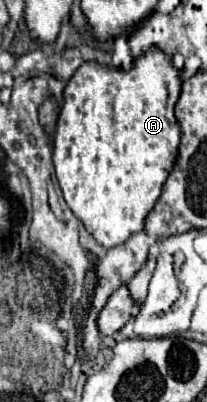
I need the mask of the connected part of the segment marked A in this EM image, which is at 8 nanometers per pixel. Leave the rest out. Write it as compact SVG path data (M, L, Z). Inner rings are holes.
M150 47L144 55L140 55L138 59L132 61L130 69L120 69L120 67L112 67L112 65L102 65L98 61L84 61L76 73L70 77L70 81L64 87L64 103L56 121L56 131L54 131L54 167L56 167L56 177L60 183L60 189L64 193L64 201L68 203L68 207L72 209L72 213L84 223L86 231L106 249L124 243L132 233L140 231L144 225L144 217L148 215L148 211L154 207L154 203L158 201L162 187L166 183L166 179L170 177L172 169L176 167L178 161L178 147L180 147L180 125L174 117L174 105L178 101L180 95L180 83L182 83L182 71L176 69L172 55L164 53L160 47Z

